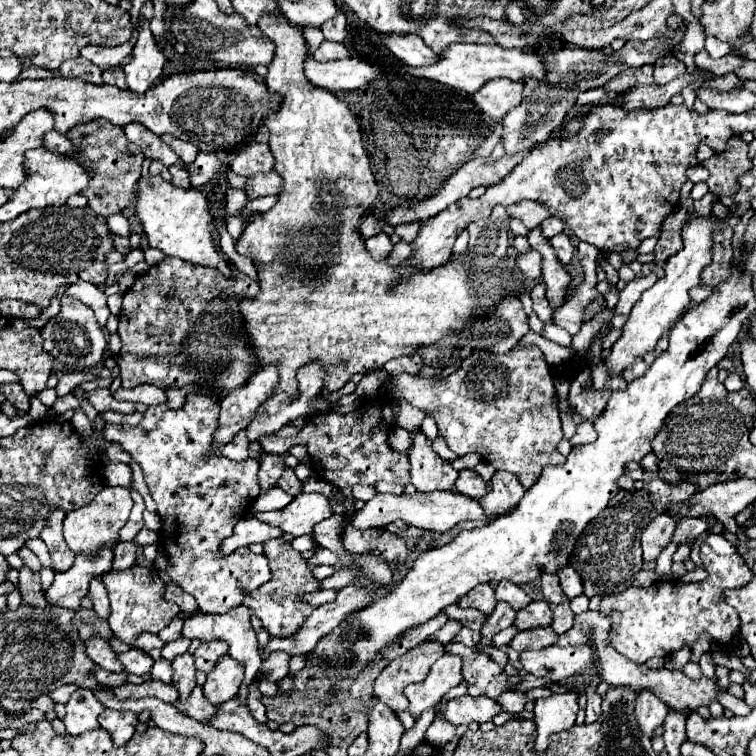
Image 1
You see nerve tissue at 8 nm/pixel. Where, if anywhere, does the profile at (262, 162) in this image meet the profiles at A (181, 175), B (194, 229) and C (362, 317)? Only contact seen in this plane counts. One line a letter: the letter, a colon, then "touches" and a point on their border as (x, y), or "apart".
A: apart
B: apart
C: touches (272, 154)

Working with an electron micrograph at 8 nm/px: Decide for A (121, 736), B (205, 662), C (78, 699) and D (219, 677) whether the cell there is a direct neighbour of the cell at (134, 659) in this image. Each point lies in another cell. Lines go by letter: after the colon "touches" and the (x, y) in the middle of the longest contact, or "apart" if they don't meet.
A: apart
B: apart
C: apart
D: apart

